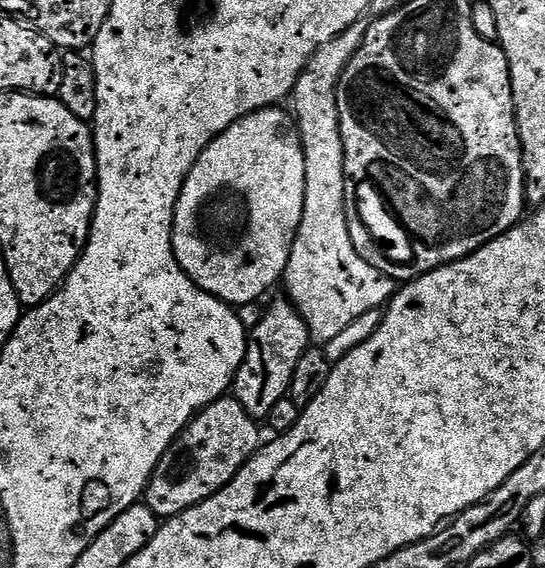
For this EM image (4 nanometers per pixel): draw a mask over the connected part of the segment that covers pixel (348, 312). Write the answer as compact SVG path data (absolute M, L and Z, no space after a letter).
M365 19L352 22L344 34L332 38L310 59L306 71L300 74L292 93L292 115L302 135L306 189L304 214L294 240L290 261L286 267L285 295L304 318L311 337L325 342L336 338L356 318L390 303L396 282L376 266L364 262L352 244L346 217L346 175L344 174L344 142L340 138L338 113L338 79L366 37Z

